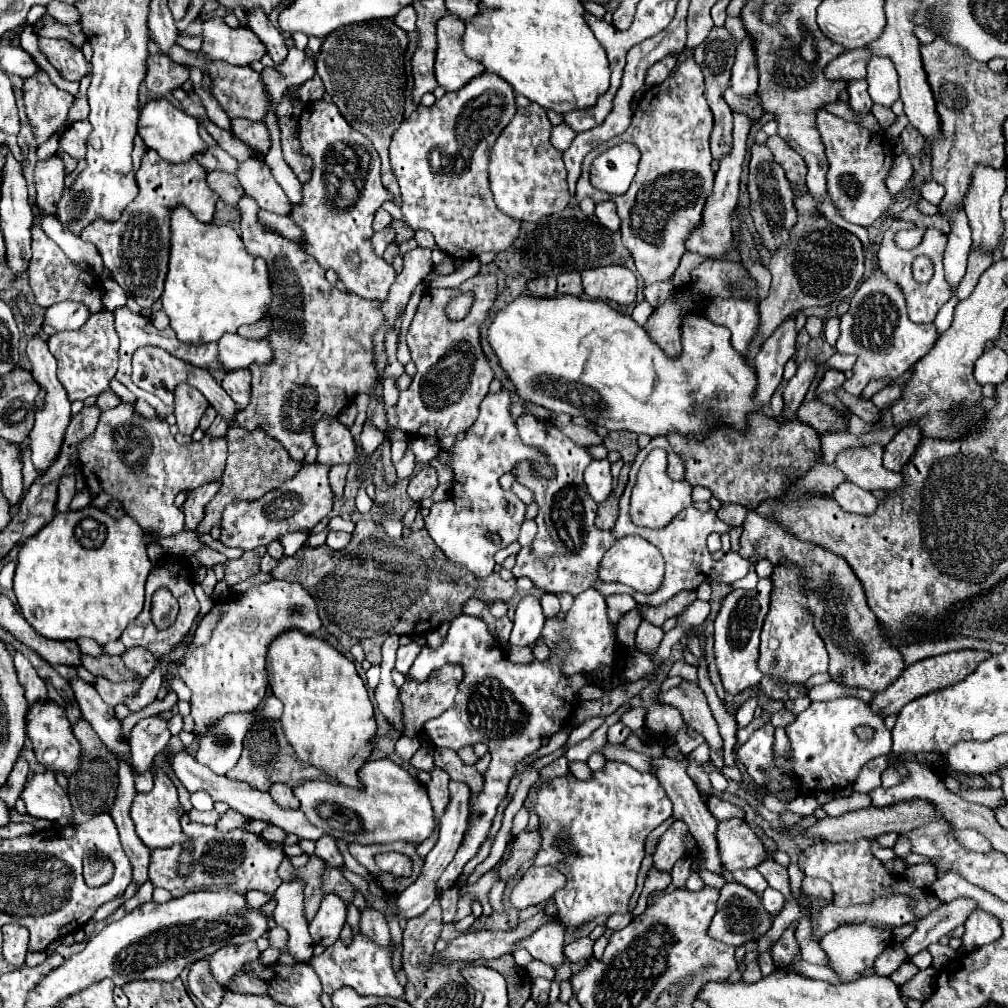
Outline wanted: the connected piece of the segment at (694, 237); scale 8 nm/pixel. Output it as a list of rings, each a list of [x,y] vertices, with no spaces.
[[[735,118],[735,126],[733,126],[733,150],[729,156],[725,156],[725,160],[719,162],[719,172],[715,174],[715,182],[713,182],[713,192],[709,194],[705,208],[703,208],[703,218],[697,224],[697,228],[689,234],[689,238],[685,240],[685,250],[691,252],[699,252],[703,256],[719,256],[725,254],[731,248],[731,210],[737,204],[737,194],[739,194],[739,174],[741,174],[741,164],[743,164],[743,156],[745,156],[745,142],[747,142],[747,134],[749,134],[749,124],[745,124],[745,120],[737,120]]]

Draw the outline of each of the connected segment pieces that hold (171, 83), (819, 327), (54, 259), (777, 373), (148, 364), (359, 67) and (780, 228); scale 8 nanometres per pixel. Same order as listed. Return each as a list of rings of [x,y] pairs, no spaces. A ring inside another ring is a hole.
[[[151,56],[147,60],[147,74],[145,74],[145,86],[149,92],[157,96],[169,96],[173,88],[179,88],[183,82],[189,80],[189,72],[175,64],[167,56]]]
[[[809,316],[807,322],[805,322],[805,330],[811,334],[811,338],[821,336],[821,332],[823,332],[823,320],[817,318],[817,316]]]
[[[35,226],[31,232],[33,232],[33,258],[31,258],[27,272],[29,272],[31,290],[35,294],[35,302],[39,306],[47,308],[47,306],[53,306],[63,300],[73,300],[73,302],[85,304],[87,308],[91,308],[91,312],[101,312],[103,310],[101,284],[99,284],[97,276],[81,272],[75,264],[71,264],[71,260],[65,256],[65,252],[51,238],[47,238],[47,234],[39,226]]]
[[[787,318],[759,348],[757,356],[753,358],[757,368],[757,404],[767,406],[773,392],[777,390],[783,378],[785,362],[795,354],[795,320]]]
[[[139,348],[135,354],[133,354],[133,372],[131,372],[131,380],[133,384],[137,384],[139,388],[155,394],[157,398],[161,398],[165,404],[173,404],[173,390],[177,388],[177,384],[181,382],[187,382],[191,386],[195,386],[209,402],[211,406],[217,410],[219,416],[223,416],[225,420],[233,422],[235,414],[237,414],[237,406],[233,404],[233,400],[229,400],[229,394],[221,388],[221,384],[217,384],[211,376],[211,372],[205,372],[203,368],[197,368],[197,366],[191,366],[191,364],[185,364],[183,360],[171,356],[169,352],[165,352],[163,348]]]
[[[371,20],[365,24],[341,26],[333,30],[323,40],[321,52],[317,54],[317,74],[325,84],[325,92],[333,98],[335,106],[345,116],[345,120],[373,142],[383,162],[383,170],[381,170],[383,184],[389,192],[393,192],[393,196],[399,196],[399,192],[397,192],[397,180],[393,180],[393,174],[389,174],[389,140],[393,132],[397,130],[397,124],[401,124],[403,120],[403,92],[405,92],[403,54],[405,50],[407,50],[407,34],[401,28],[397,28],[393,20]]]
[[[753,144],[753,148],[751,148],[747,192],[751,198],[749,210],[753,216],[755,228],[761,234],[765,248],[775,252],[785,240],[789,240],[789,232],[791,232],[793,224],[797,222],[797,210],[793,206],[793,192],[791,192],[789,180],[785,178],[783,168],[775,162],[771,150],[765,144]]]

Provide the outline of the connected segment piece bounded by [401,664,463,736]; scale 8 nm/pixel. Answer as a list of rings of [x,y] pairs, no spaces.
[[[447,664],[435,670],[425,682],[407,680],[401,686],[401,702],[405,716],[403,734],[417,736],[425,720],[441,716],[447,708],[451,708],[461,680],[463,668],[457,664]]]

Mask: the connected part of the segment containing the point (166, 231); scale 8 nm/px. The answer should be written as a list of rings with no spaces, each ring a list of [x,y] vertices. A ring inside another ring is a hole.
[[[147,150],[141,160],[137,184],[139,196],[125,208],[117,222],[105,224],[105,220],[97,220],[97,224],[89,224],[81,238],[97,246],[105,268],[111,270],[113,280],[125,288],[127,296],[147,300],[149,308],[163,294],[171,248],[171,212],[185,206],[195,218],[201,218],[201,222],[211,222],[219,196],[205,184],[205,168],[199,162],[189,160],[189,164],[169,164],[153,150]]]

